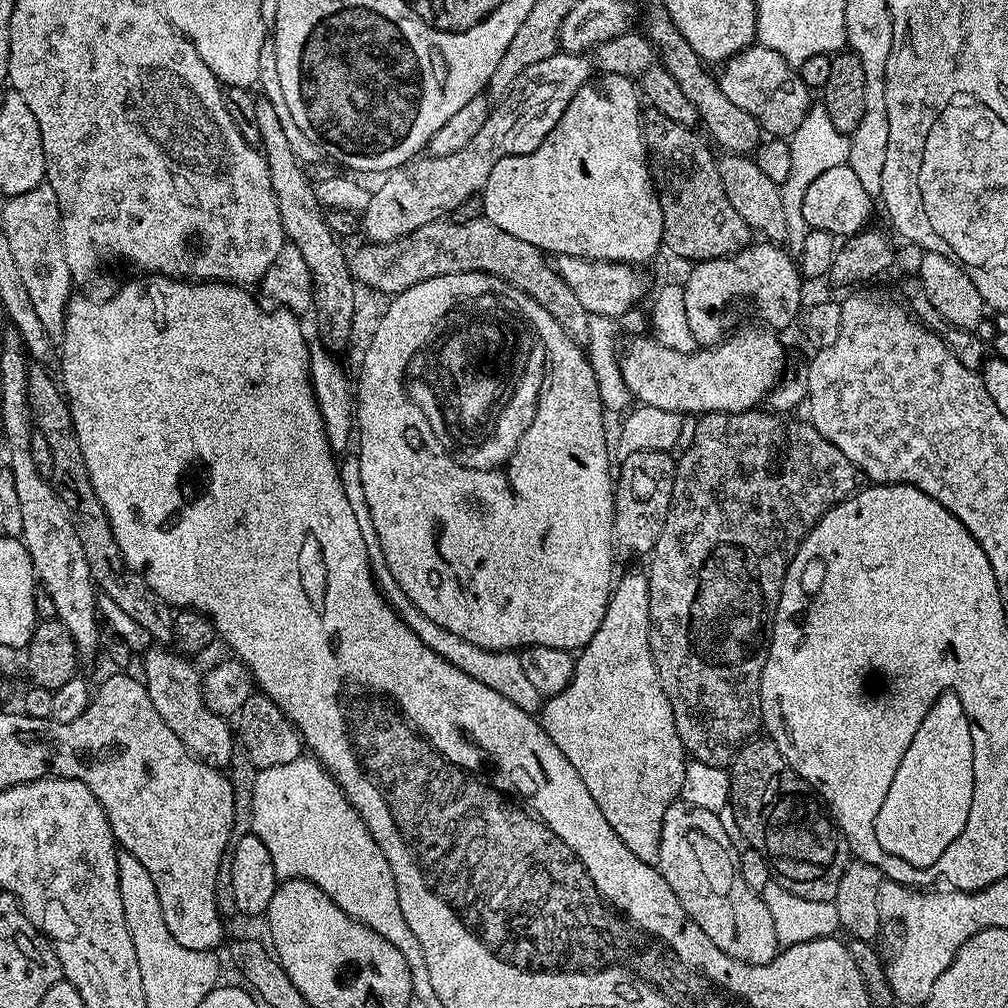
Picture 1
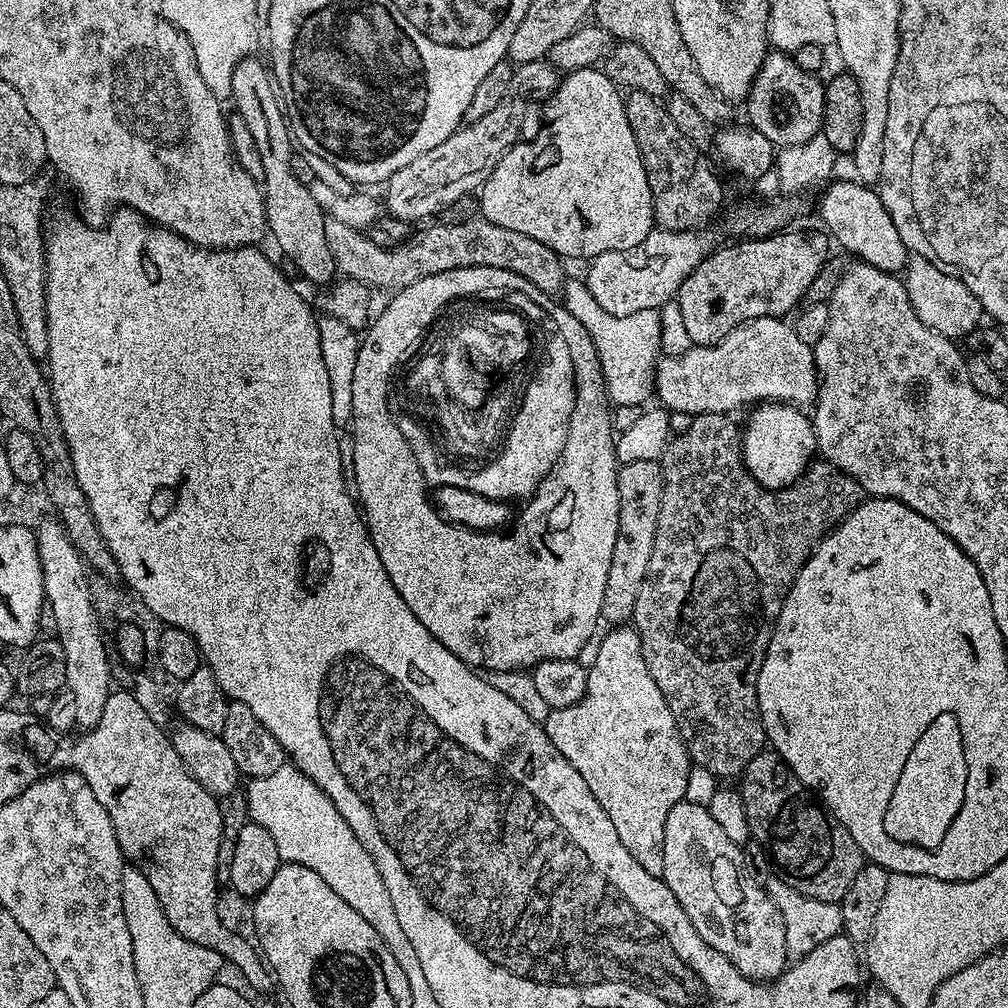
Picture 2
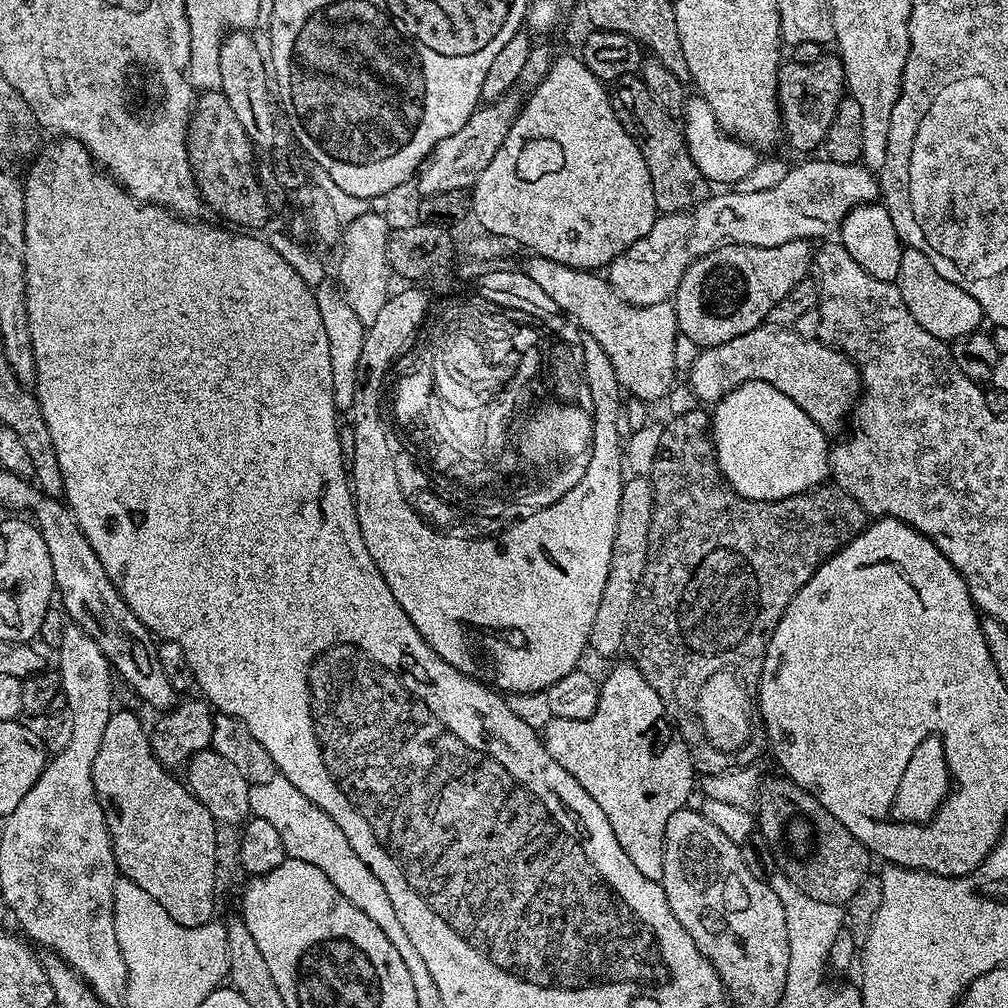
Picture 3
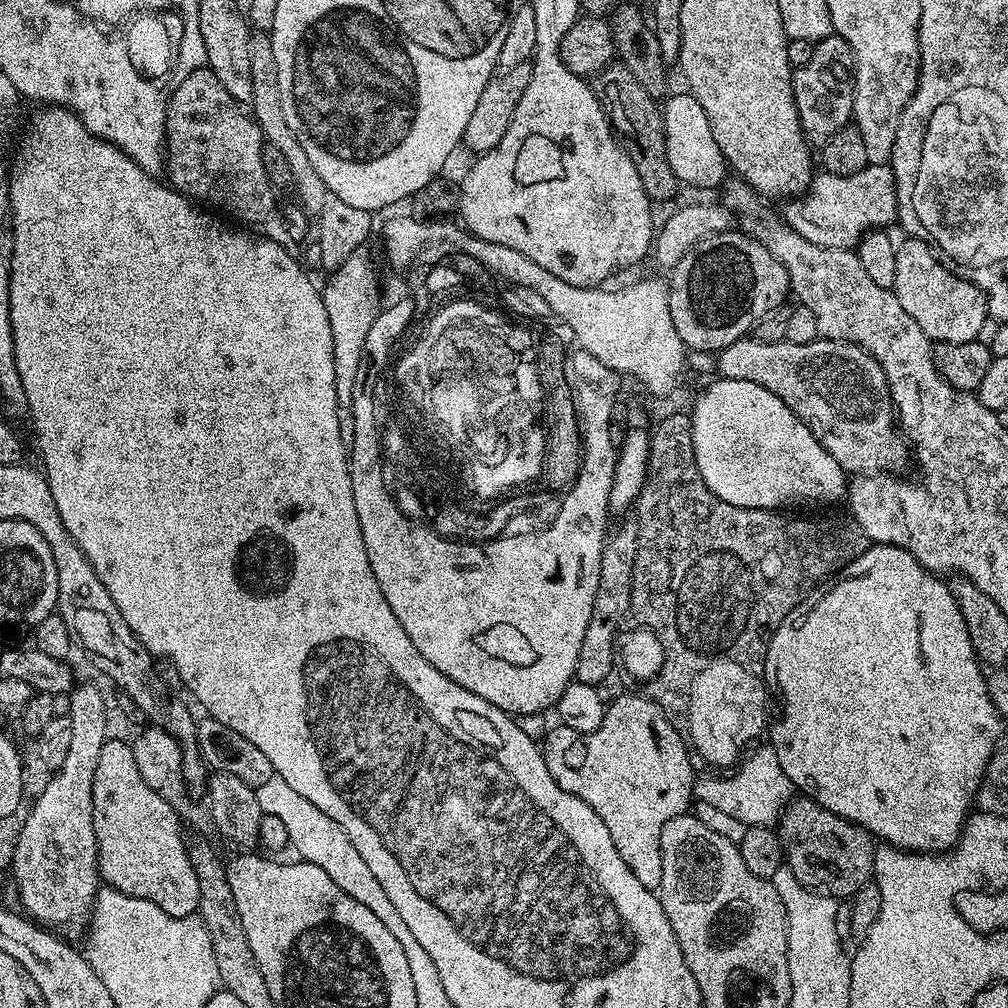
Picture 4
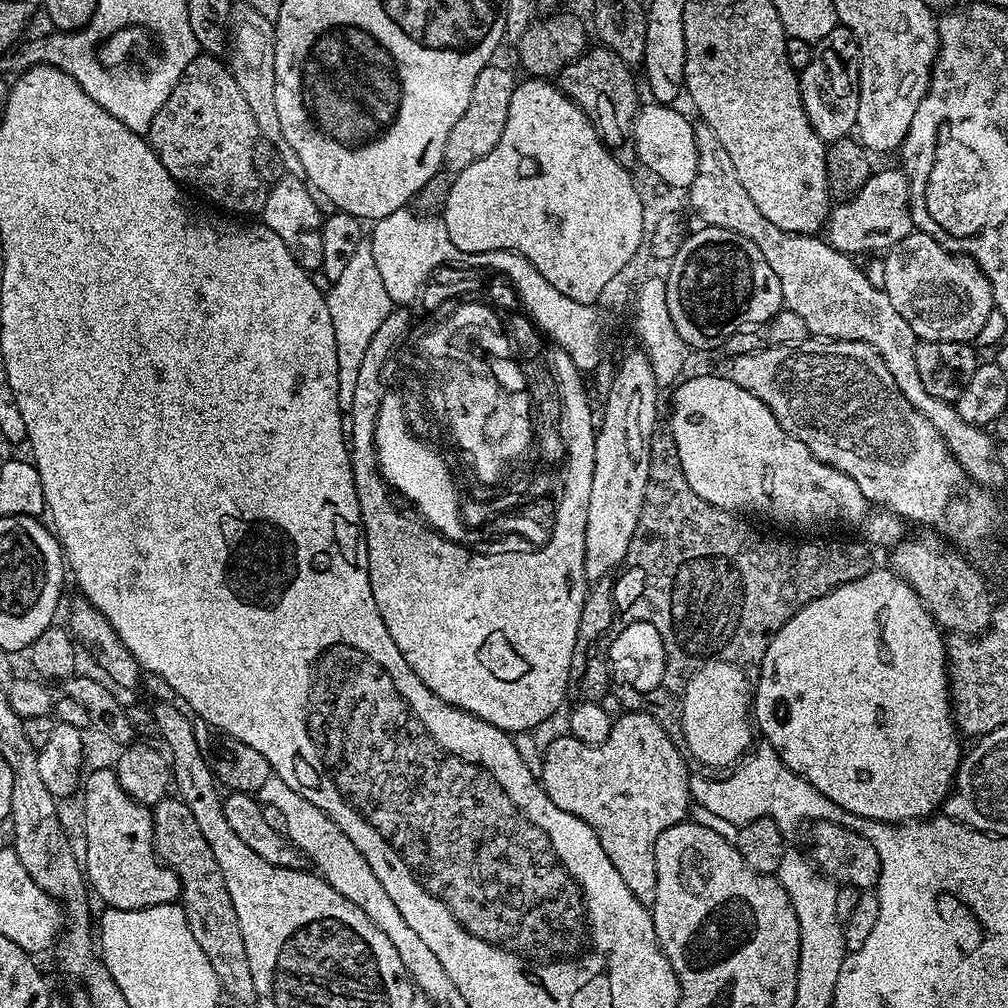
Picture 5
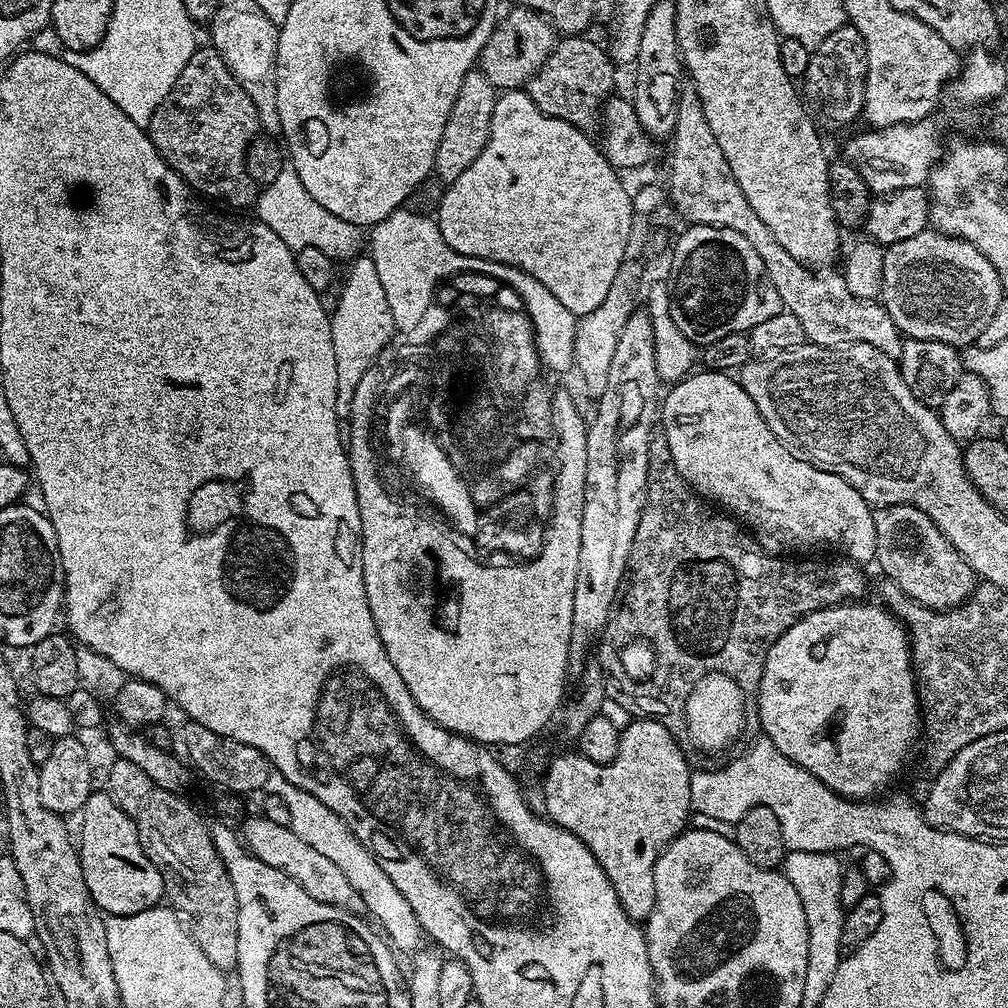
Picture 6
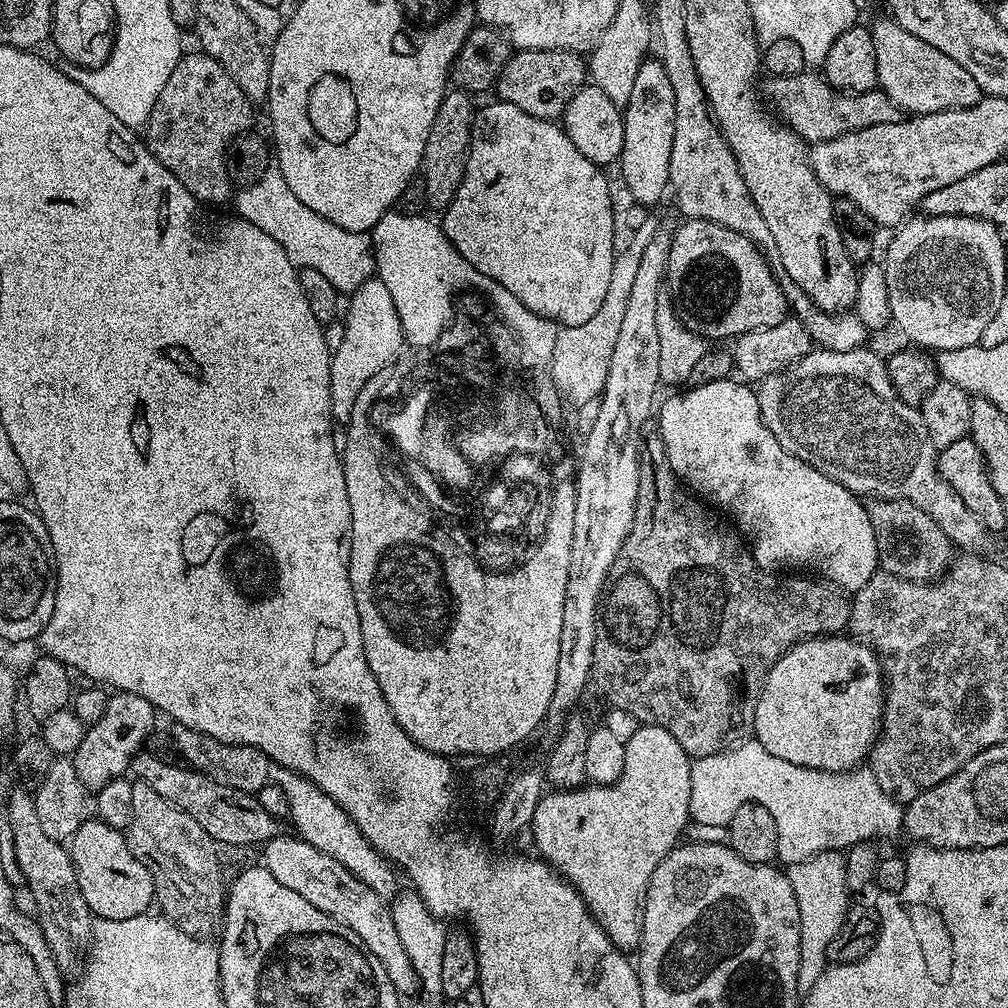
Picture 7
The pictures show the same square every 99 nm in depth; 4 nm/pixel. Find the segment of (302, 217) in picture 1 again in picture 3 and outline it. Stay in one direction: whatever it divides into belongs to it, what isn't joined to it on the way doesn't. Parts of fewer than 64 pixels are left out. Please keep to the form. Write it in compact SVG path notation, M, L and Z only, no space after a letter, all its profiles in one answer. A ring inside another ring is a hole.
M232 30L220 43L218 70L220 71L219 91L242 122L242 130L252 140L257 149L277 147L278 110L274 105L274 94L270 89L270 68L266 56L260 53L258 45L252 41L253 33L248 30Z

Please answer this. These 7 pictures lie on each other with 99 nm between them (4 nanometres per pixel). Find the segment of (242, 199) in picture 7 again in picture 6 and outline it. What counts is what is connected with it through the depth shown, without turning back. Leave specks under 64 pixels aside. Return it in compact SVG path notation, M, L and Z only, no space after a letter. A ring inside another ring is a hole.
M285 166L282 174L274 178L274 182L259 189L254 212L260 223L270 226L270 230L274 230L274 234L278 234L278 238L282 238L288 248L322 250L322 254L326 254L333 262L351 261L361 251L360 243L363 240L365 243L366 240L365 233L363 236L360 233L363 231L357 225L330 214L326 206L318 206L318 202L310 198L306 186L302 186L302 178L298 178L298 174L290 166Z

